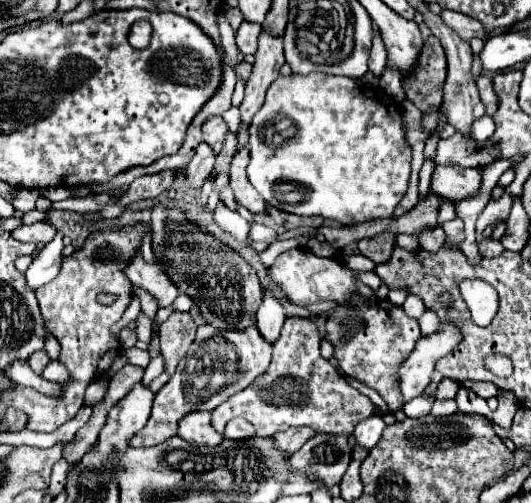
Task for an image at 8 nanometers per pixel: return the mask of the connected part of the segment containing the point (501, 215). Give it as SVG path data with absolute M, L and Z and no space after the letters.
M507 192L499 200L489 200L477 218L477 236L481 236L487 226L497 224L497 222L505 222L509 218L511 204L513 204L513 198Z

